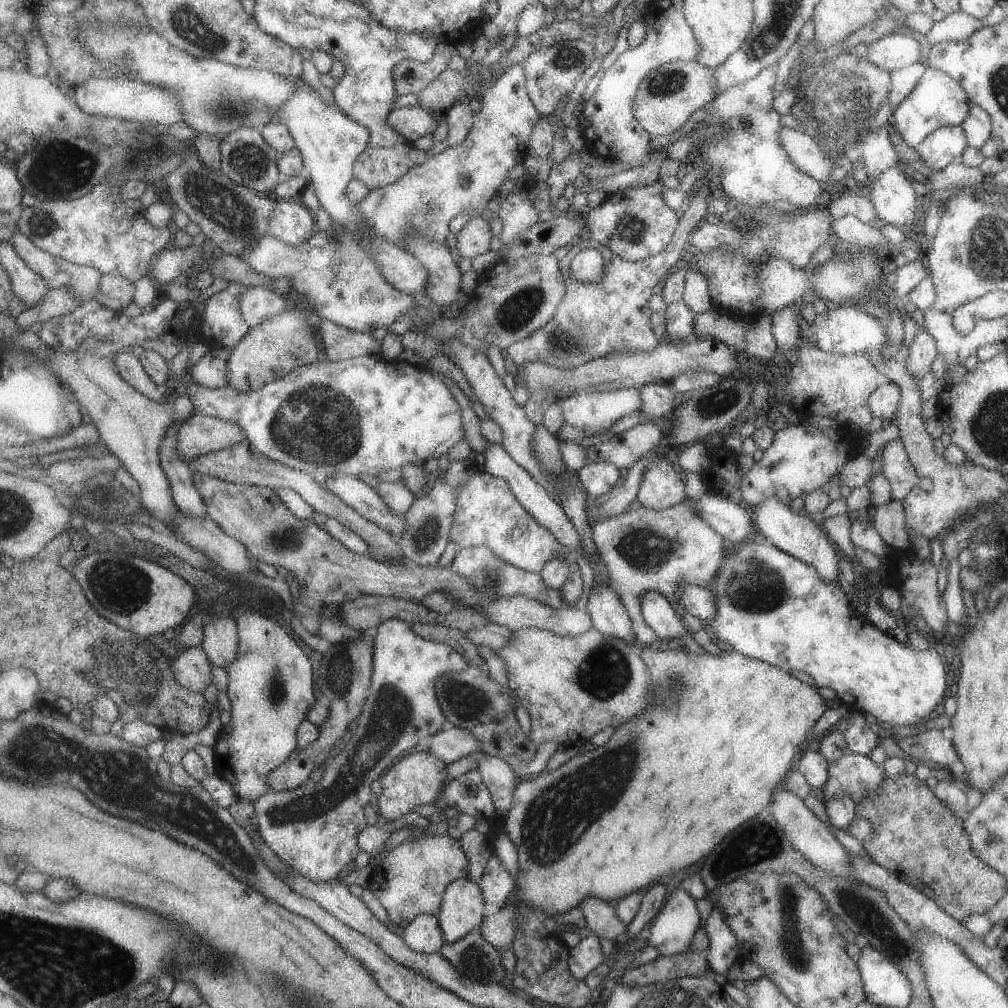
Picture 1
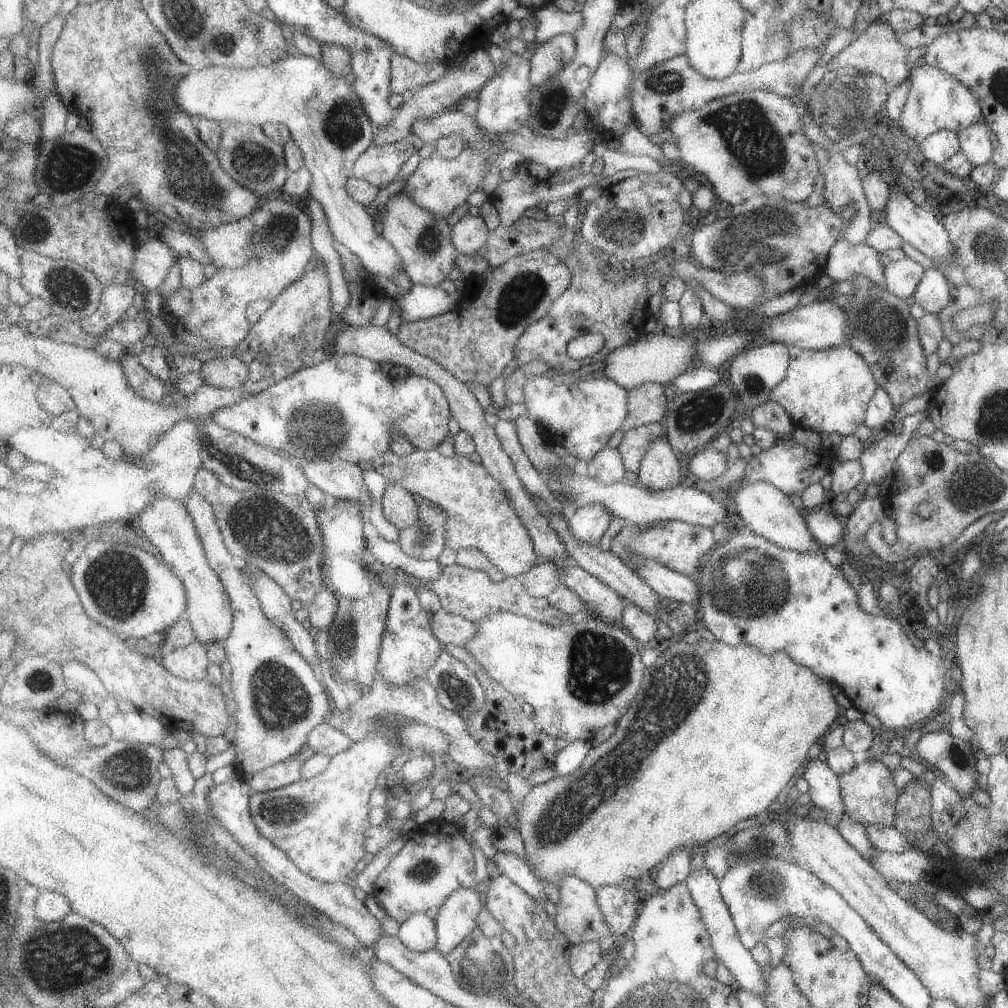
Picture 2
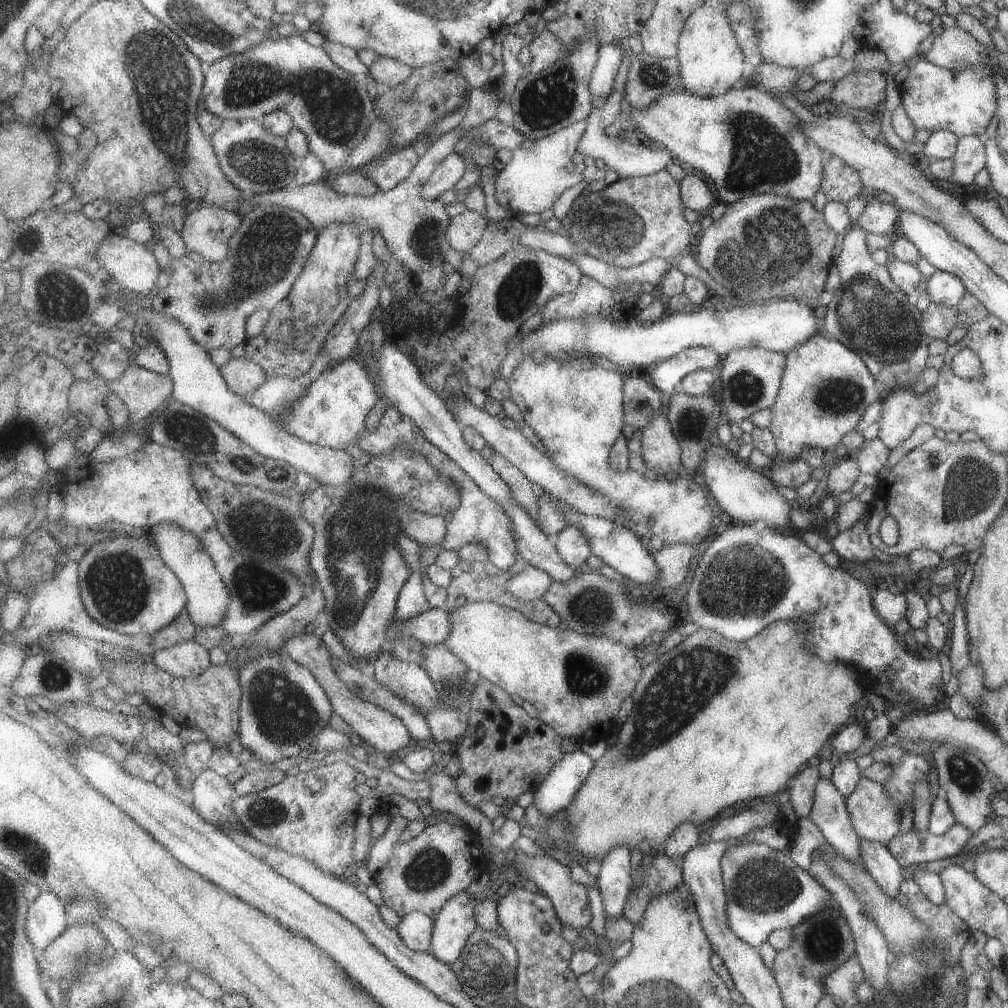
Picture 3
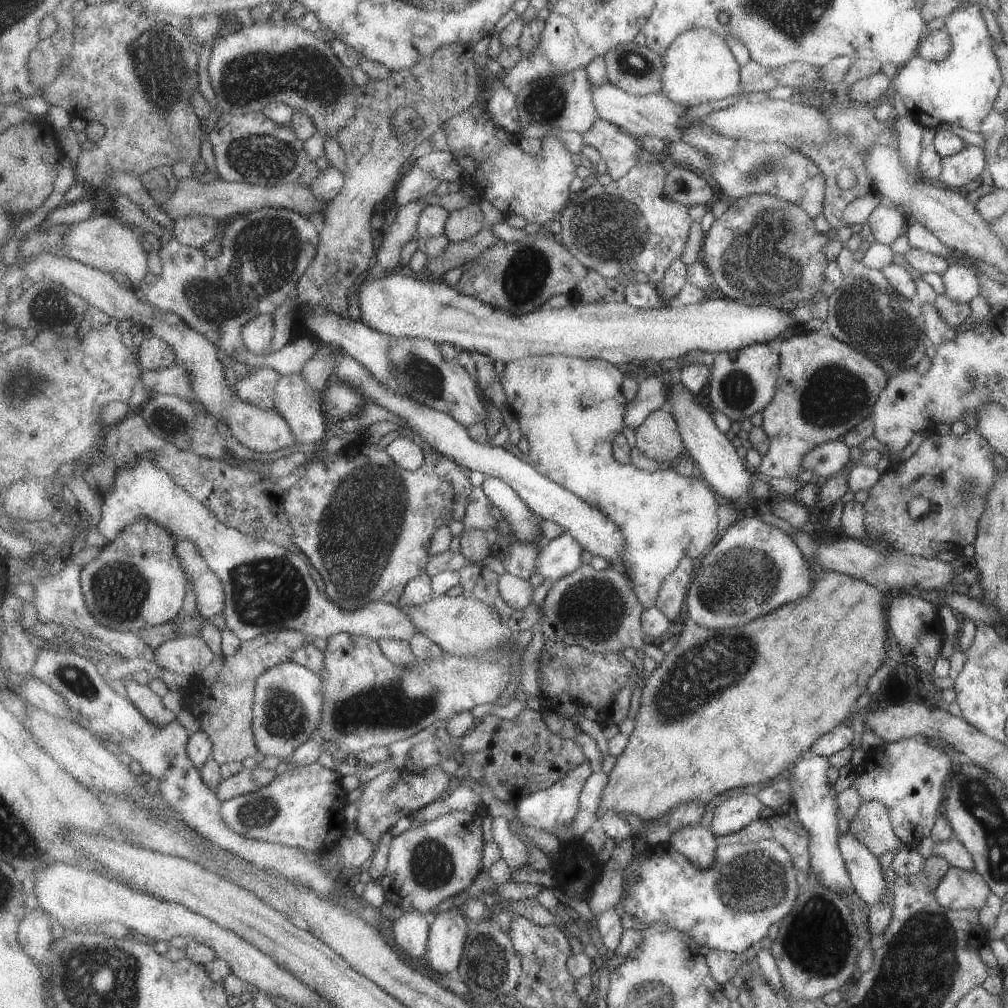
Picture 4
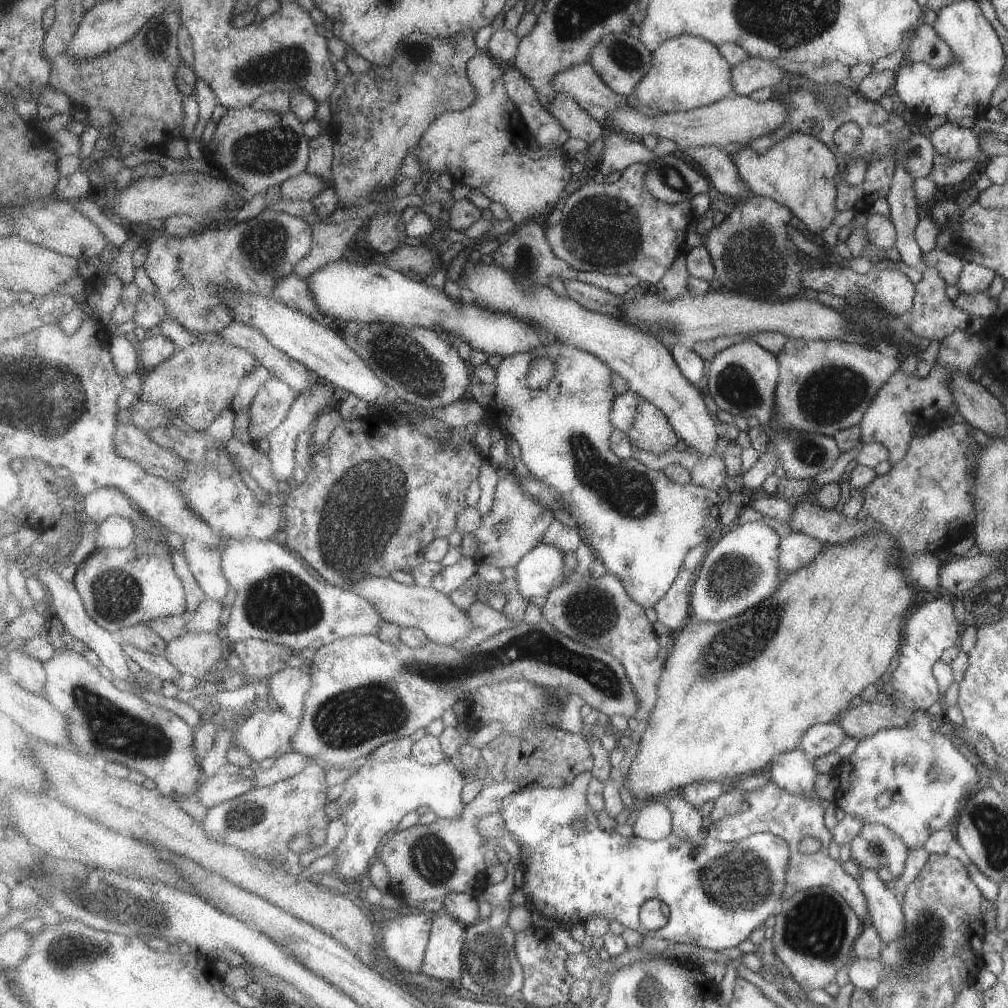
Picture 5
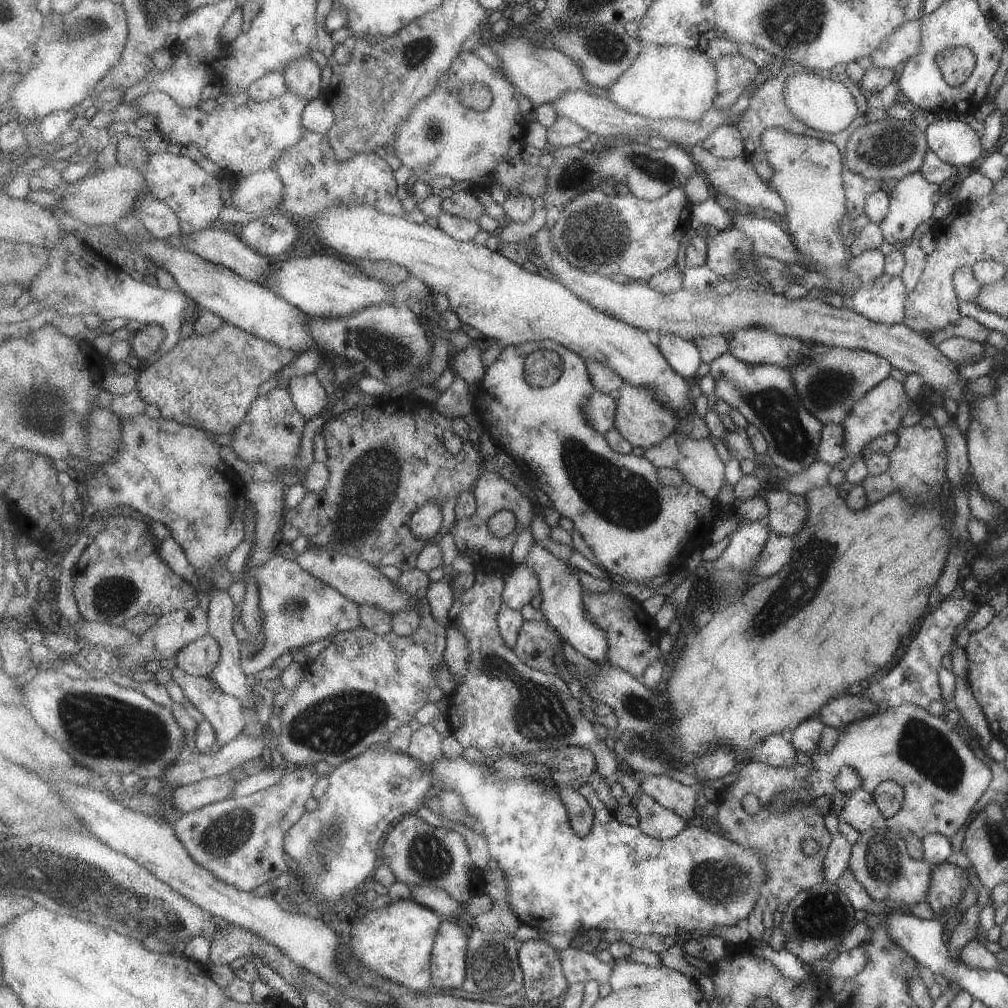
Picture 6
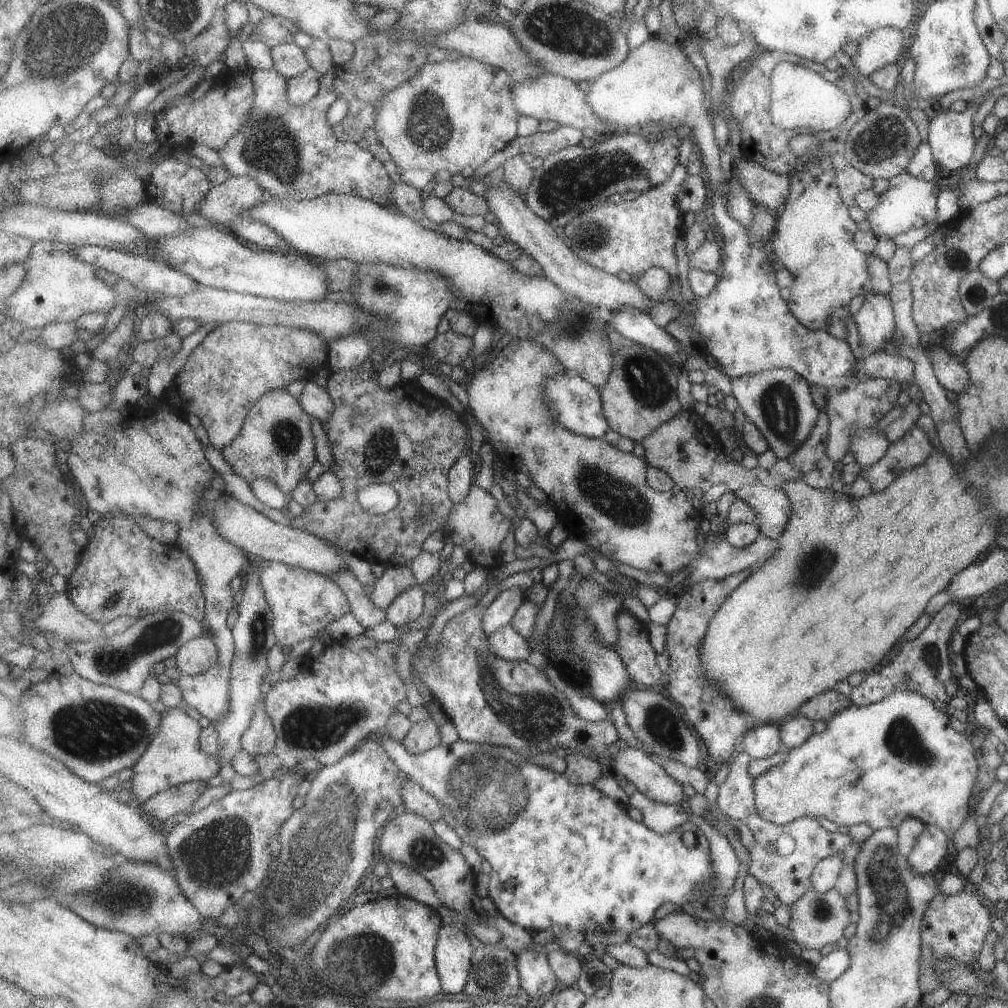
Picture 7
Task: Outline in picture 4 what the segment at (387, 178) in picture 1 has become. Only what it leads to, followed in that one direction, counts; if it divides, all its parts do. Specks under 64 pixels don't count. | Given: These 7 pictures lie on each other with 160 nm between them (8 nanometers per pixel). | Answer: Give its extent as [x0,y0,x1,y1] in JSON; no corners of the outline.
[394,164,441,206]

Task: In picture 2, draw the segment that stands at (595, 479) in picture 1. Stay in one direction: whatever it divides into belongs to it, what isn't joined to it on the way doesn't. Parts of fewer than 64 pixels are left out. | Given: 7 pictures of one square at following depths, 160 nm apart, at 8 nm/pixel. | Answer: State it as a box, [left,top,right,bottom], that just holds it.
[587,447,627,485]

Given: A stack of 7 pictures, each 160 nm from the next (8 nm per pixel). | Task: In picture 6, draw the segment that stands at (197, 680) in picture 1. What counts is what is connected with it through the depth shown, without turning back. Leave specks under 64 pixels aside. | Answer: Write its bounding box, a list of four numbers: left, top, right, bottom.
[175,634,220,677]

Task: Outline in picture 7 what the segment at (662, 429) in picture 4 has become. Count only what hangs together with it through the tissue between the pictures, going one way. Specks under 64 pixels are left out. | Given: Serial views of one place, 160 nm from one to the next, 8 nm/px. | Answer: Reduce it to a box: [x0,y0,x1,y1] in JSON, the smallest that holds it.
[600,339,683,442]

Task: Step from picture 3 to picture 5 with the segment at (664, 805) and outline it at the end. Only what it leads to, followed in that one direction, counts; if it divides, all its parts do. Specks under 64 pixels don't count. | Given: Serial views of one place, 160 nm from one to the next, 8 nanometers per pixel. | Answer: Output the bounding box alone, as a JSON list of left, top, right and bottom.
[617,531,911,802]

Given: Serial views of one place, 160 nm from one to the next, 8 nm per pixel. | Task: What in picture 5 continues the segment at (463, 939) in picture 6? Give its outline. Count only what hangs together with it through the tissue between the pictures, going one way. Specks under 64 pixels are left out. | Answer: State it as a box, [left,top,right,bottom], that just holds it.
[422,911,467,981]

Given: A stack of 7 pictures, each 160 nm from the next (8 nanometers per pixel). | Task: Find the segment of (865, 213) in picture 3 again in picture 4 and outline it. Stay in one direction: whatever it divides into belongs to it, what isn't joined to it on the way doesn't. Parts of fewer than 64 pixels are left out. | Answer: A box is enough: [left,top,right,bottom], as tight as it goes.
[867,203,908,245]

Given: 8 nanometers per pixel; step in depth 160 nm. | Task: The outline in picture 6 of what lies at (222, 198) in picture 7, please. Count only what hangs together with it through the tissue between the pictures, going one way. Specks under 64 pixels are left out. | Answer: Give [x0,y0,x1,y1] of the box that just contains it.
[231,169,285,215]

